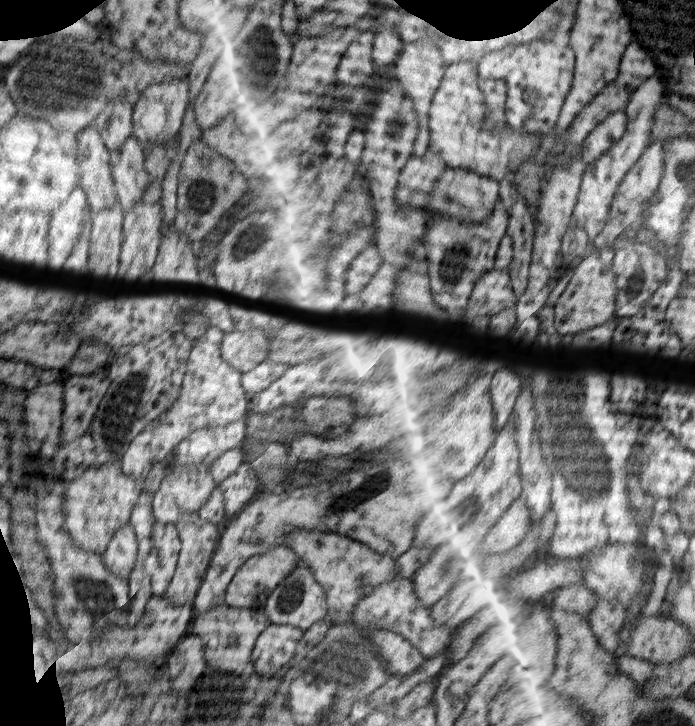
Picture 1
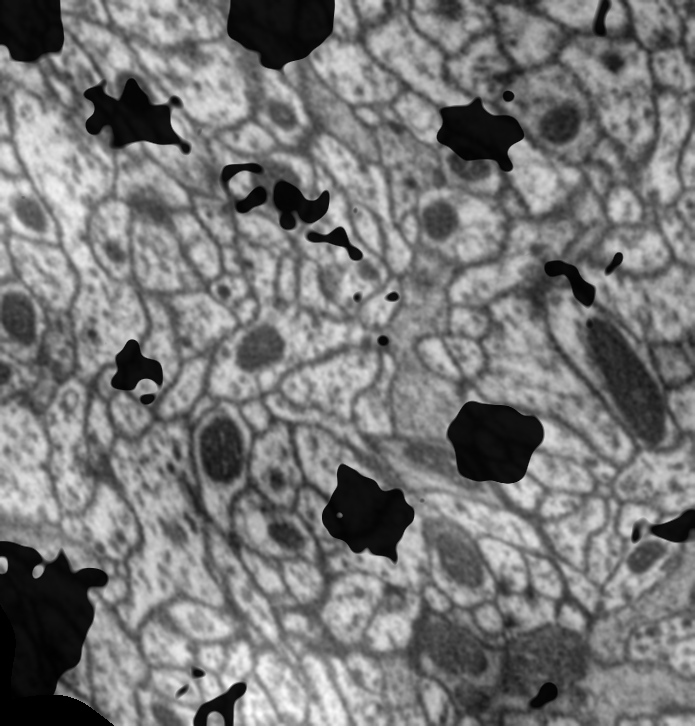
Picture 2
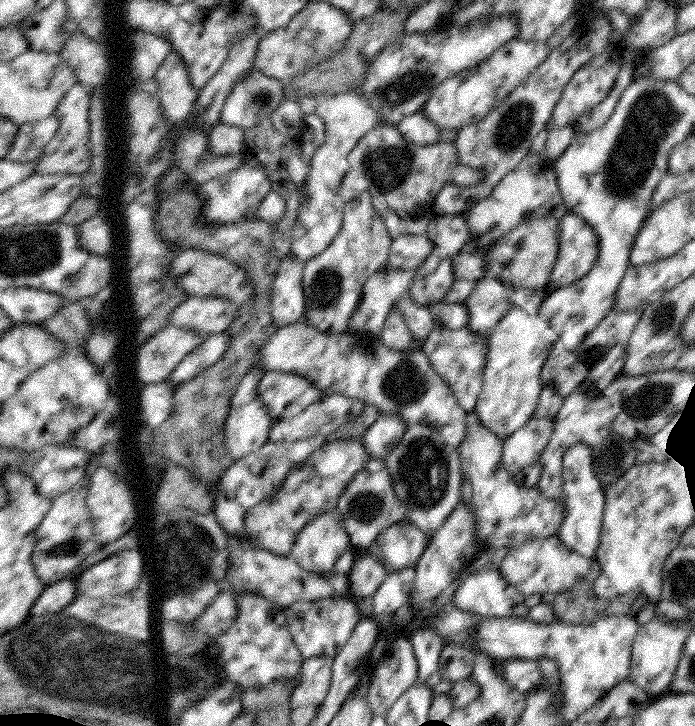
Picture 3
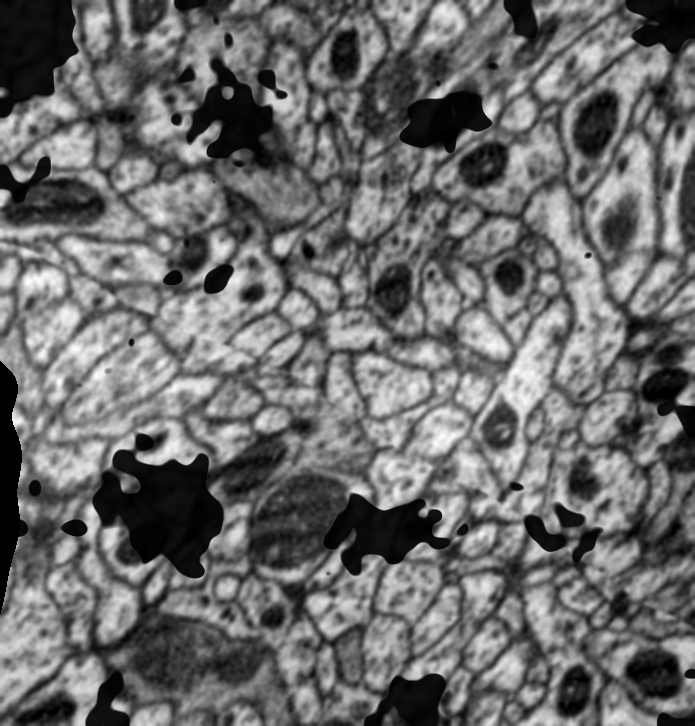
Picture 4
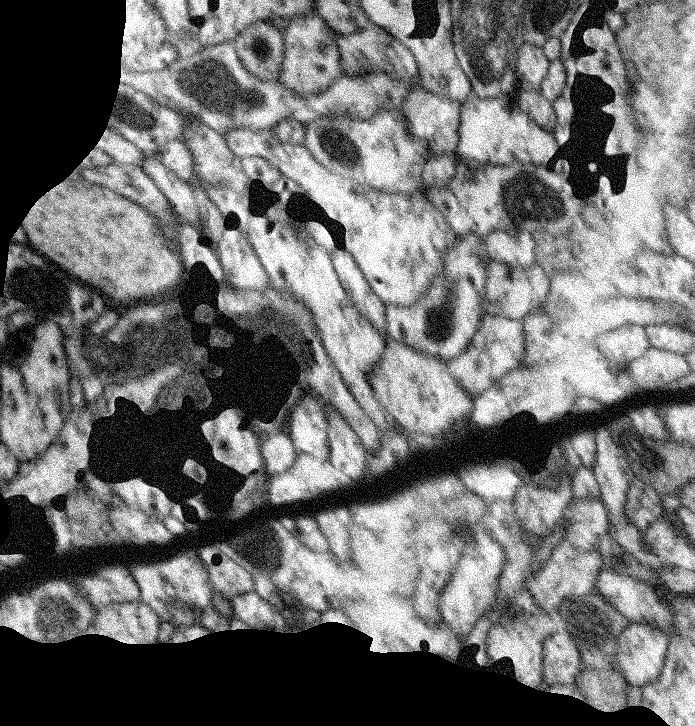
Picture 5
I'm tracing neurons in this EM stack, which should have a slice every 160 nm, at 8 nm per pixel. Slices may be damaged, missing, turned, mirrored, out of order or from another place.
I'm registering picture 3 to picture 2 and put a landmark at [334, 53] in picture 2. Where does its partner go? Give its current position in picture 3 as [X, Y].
[316, 28]

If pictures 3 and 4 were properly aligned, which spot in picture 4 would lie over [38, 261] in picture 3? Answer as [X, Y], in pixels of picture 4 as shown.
[90, 211]

